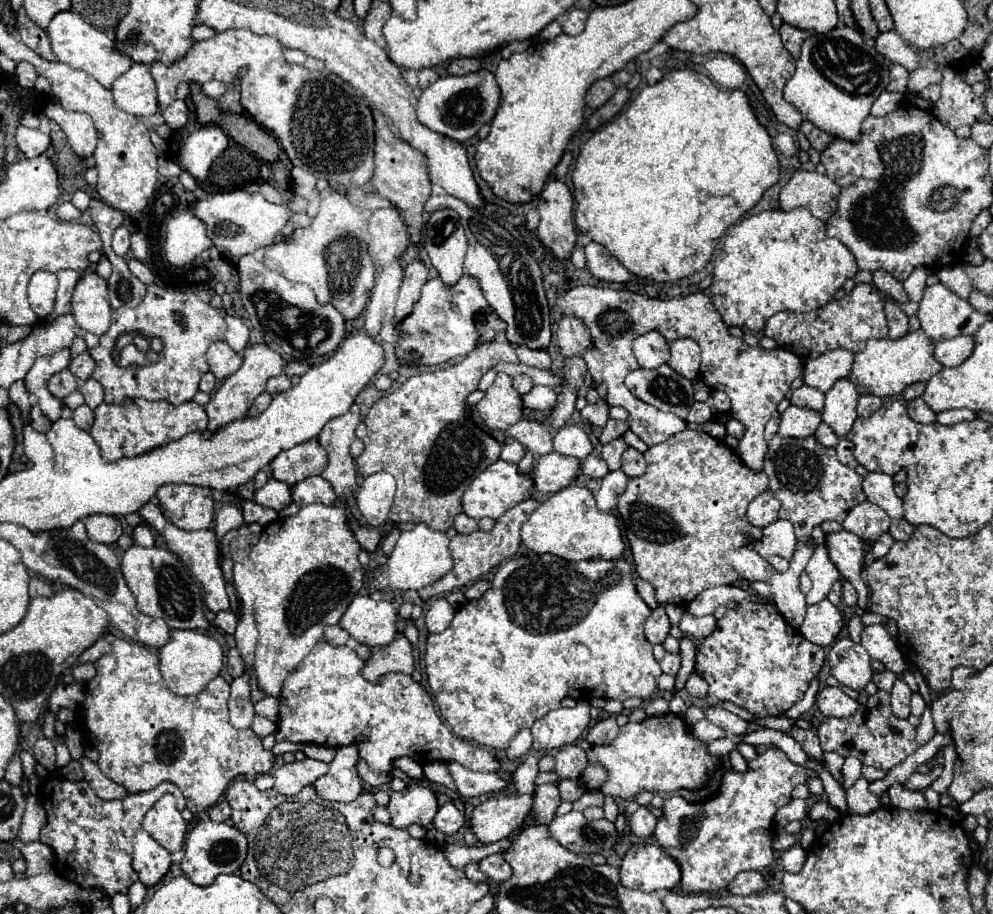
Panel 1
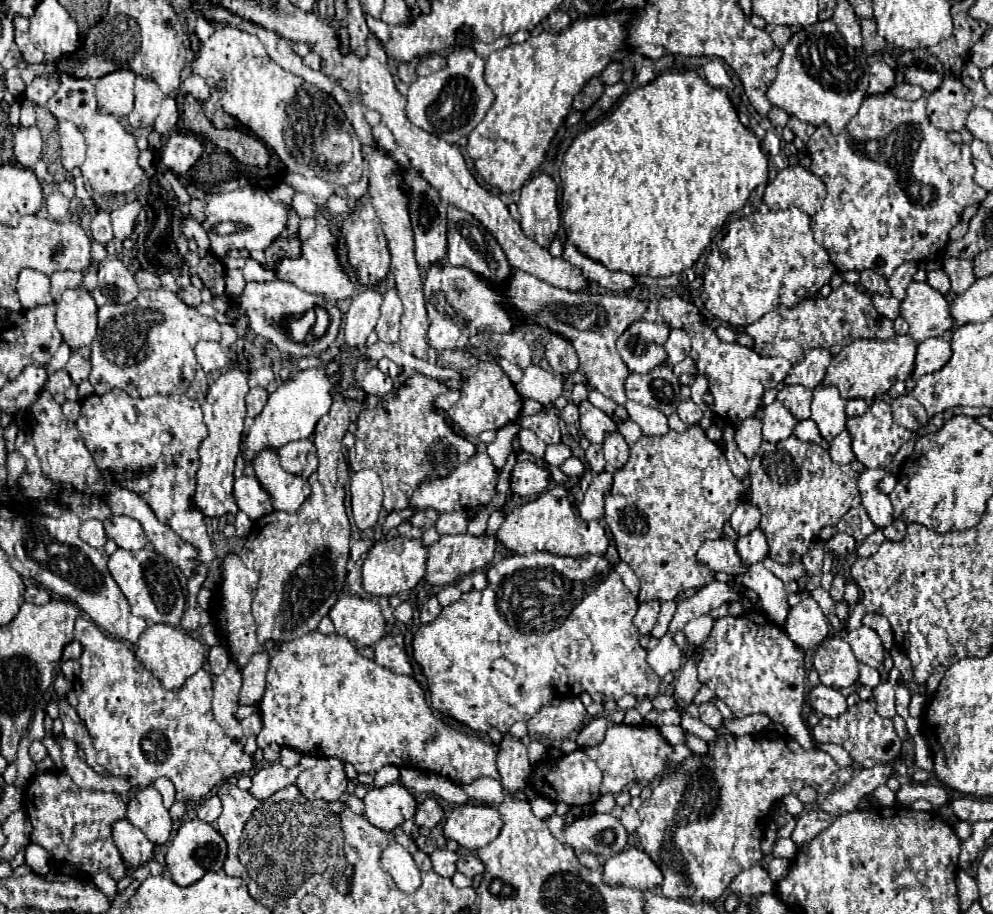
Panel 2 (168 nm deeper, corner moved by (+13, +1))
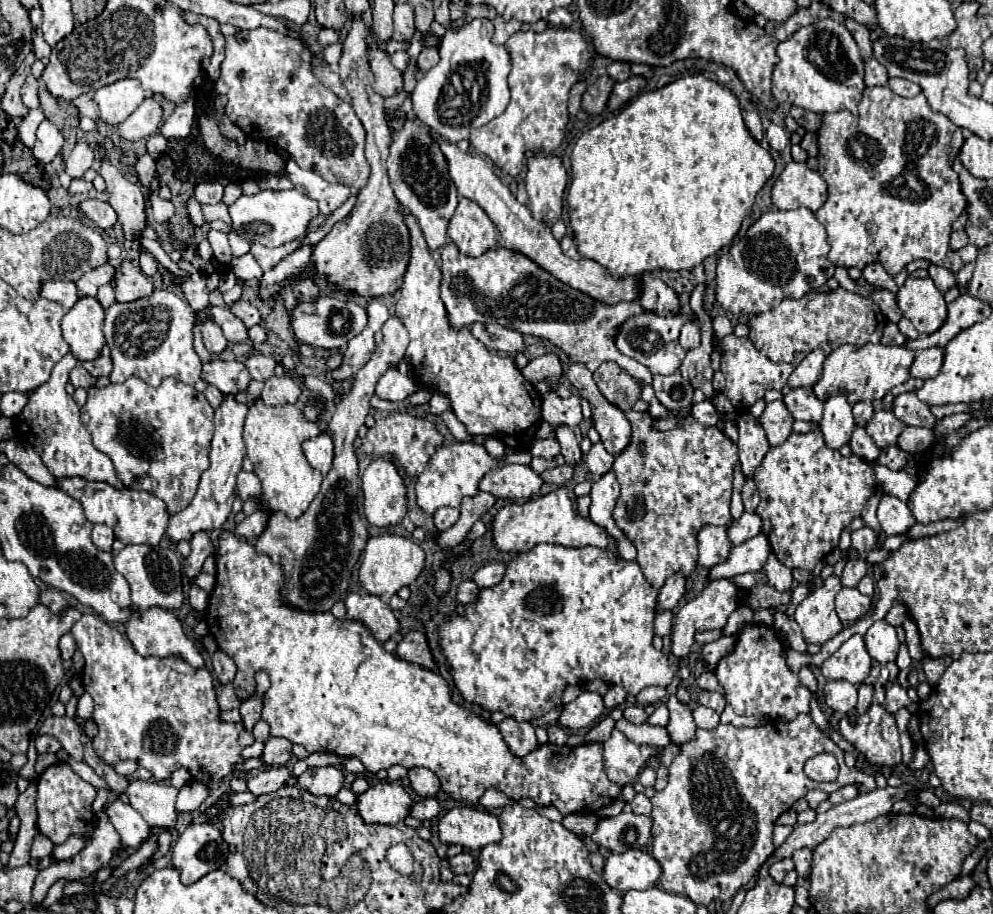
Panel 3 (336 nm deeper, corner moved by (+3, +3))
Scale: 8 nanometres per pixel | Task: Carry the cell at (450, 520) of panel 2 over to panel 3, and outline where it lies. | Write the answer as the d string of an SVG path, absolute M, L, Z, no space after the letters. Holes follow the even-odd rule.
M442 507L442 509L438 509L434 513L434 525L438 527L438 531L444 531L444 529L448 529L448 527L452 527L456 523L458 515L460 515L458 509L454 509L454 507Z

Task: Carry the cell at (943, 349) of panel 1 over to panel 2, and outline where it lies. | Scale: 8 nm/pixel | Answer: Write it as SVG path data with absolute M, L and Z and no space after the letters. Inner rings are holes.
M932 337L932 339L924 339L916 345L916 363L914 363L914 379L918 379L920 375L938 371L940 367L944 367L948 363L952 355L950 343L944 341L942 337Z

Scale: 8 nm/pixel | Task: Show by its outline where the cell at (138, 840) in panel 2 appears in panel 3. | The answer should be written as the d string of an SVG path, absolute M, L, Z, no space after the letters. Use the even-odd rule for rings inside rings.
M112 801L112 803L106 803L104 807L104 813L108 815L110 823L116 827L116 831L120 833L122 837L122 843L126 847L140 847L140 843L150 837L150 825L142 819L142 815L128 803L122 803L122 801Z

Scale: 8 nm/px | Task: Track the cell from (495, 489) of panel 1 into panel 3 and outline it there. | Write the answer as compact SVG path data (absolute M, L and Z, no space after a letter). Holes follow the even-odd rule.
M452 443L452 445L442 445L436 449L436 453L430 457L426 469L420 473L418 481L416 481L416 497L418 497L418 505L420 509L424 509L426 513L434 513L438 507L450 505L450 507L458 507L462 497L470 497L478 493L478 481L494 467L498 465L506 465L506 463L522 463L528 465L532 459L530 453L512 453L506 455L504 459L492 459L484 445L474 445L474 443Z

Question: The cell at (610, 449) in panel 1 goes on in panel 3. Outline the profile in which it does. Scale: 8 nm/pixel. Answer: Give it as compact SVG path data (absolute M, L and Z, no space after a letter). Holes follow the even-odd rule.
M596 443L592 445L590 453L586 455L586 465L590 469L592 475L600 477L604 473L608 473L612 469L612 463L614 463L614 455L610 455L602 443Z

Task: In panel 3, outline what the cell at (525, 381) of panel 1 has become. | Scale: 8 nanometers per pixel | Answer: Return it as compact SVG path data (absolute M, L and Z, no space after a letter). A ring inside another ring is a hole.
M548 353L548 355L542 355L542 357L532 359L532 361L522 369L522 375L524 375L530 383L548 381L550 387L552 387L552 391L556 391L558 385L560 385L560 379L562 379L562 375L564 375L564 371L562 371L560 357L554 355L554 353Z

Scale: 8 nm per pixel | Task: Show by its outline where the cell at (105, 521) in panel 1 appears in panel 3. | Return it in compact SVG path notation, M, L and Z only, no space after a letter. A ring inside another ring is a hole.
M94 525L92 529L92 543L100 549L100 551L112 551L112 543L114 543L114 533L108 525Z

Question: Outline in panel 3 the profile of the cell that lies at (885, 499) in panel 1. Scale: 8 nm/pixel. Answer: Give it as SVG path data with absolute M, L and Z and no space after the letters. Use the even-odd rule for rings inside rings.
M892 495L880 499L878 521L886 535L904 535L916 523L910 507Z

